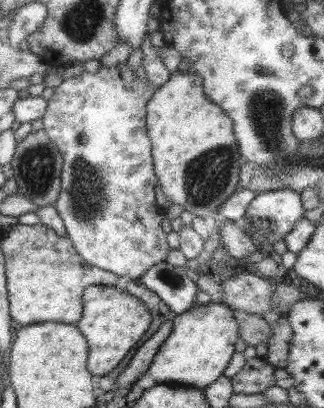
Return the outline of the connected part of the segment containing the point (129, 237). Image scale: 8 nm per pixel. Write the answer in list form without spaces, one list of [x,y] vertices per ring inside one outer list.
[[[117,63],[113,67],[99,67],[97,71],[89,73],[83,71],[79,75],[67,75],[62,83],[54,88],[51,97],[46,101],[46,108],[41,122],[42,129],[47,138],[55,145],[62,158],[62,169],[59,173],[60,189],[58,199],[53,204],[59,219],[65,227],[66,238],[71,242],[74,252],[77,253],[90,266],[98,267],[100,270],[115,274],[117,277],[126,276],[130,280],[141,278],[141,276],[154,264],[164,261],[169,246],[166,245],[166,234],[162,232],[160,224],[164,218],[164,210],[159,209],[155,203],[155,185],[157,180],[152,165],[152,152],[149,137],[146,132],[146,102],[154,92],[154,87],[148,82],[143,83],[135,77],[127,63]]]

